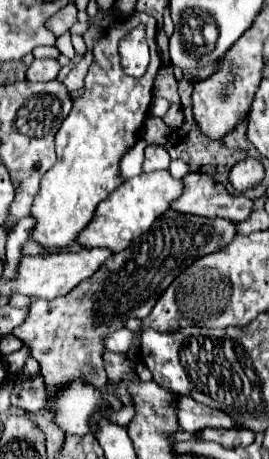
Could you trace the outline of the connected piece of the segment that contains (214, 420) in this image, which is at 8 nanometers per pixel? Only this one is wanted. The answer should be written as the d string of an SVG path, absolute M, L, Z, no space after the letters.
M176 396L176 416L178 416L180 428L186 432L200 432L202 428L234 428L236 426L232 418L228 418L224 412L212 410L200 402L194 402L192 396Z

